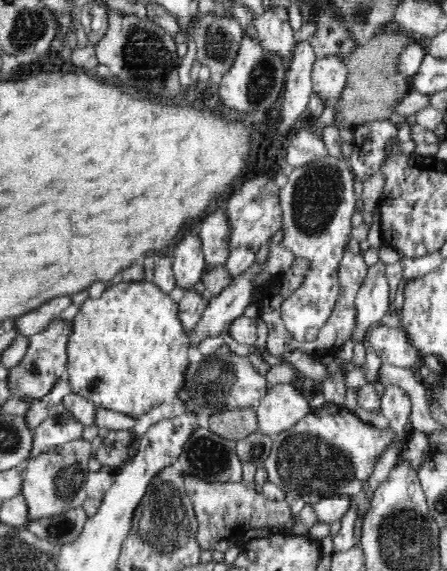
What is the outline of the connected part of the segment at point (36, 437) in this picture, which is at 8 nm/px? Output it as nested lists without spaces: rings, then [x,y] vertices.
[[[63,403],[50,406],[46,420],[33,432],[32,450],[28,458],[34,458],[48,449],[66,445],[82,438],[84,423],[81,423]]]

